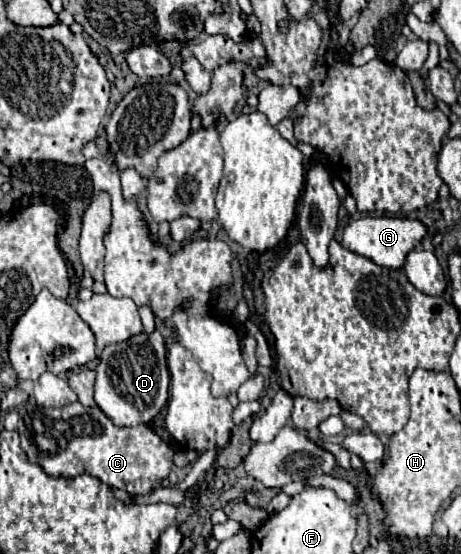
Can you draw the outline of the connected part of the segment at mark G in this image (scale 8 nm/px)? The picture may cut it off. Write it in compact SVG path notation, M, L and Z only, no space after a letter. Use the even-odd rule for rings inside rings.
M360 217L344 227L341 245L346 249L368 257L376 265L402 269L406 255L424 239L428 229L418 219L404 219L404 217Z

